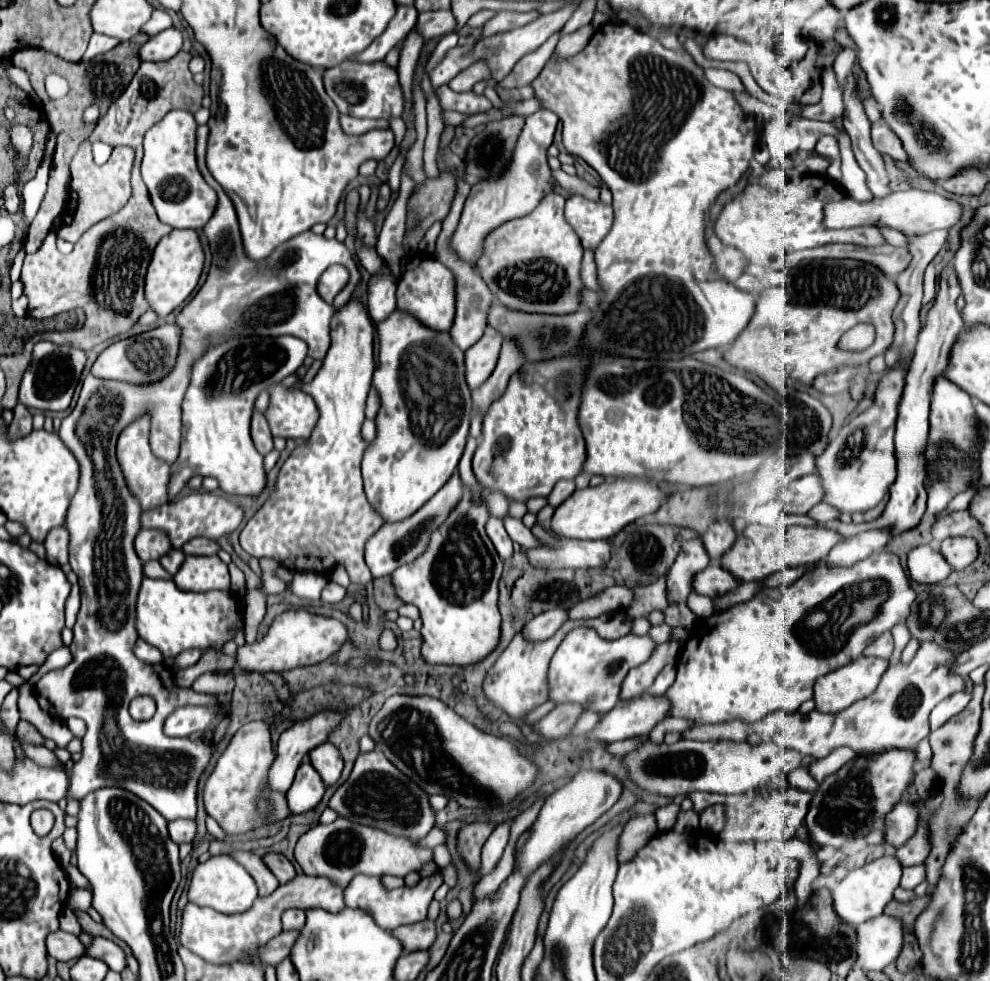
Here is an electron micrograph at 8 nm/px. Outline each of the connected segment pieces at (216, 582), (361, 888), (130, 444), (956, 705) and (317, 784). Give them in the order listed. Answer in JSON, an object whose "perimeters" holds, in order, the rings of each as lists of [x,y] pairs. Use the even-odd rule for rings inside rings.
{"perimeters":[[[[186,556],[174,582],[180,590],[206,592],[206,590],[228,590],[230,574],[228,566],[218,556]]],[[[436,872],[428,878],[422,878],[415,886],[402,886],[393,890],[386,890],[378,878],[368,878],[368,876],[356,876],[344,890],[344,902],[348,908],[356,908],[356,910],[364,910],[368,912],[374,922],[382,928],[382,930],[394,930],[396,926],[402,924],[414,924],[426,918],[428,906],[432,902],[432,896],[436,892],[436,888],[442,884],[442,874]]],[[[148,416],[138,418],[136,422],[132,422],[130,426],[126,426],[122,430],[122,434],[118,438],[118,446],[116,446],[116,458],[122,468],[122,476],[126,480],[126,486],[132,492],[132,496],[138,498],[142,510],[152,510],[152,508],[158,508],[168,502],[166,486],[170,480],[170,466],[166,462],[160,462],[150,450],[148,428],[150,428]]],[[[958,692],[958,694],[952,694],[946,700],[942,700],[930,714],[930,728],[936,730],[942,722],[946,722],[948,718],[962,712],[970,700],[972,700],[972,694],[968,694],[968,692]]],[[[306,760],[300,764],[294,784],[290,786],[286,798],[288,798],[288,806],[292,810],[292,814],[302,814],[312,810],[324,796],[324,782],[320,778],[320,774],[314,770],[314,766]]]]}

